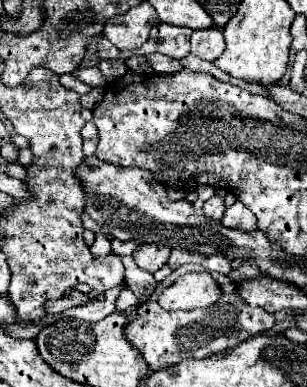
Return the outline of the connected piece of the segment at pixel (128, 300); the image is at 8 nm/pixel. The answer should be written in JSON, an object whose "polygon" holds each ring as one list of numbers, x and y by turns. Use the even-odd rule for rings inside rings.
{"polygon":[[124,285,124,289,122,289,122,291,120,291,120,295,118,295,116,307,118,307,118,309,122,309,122,311,126,311,128,307,132,307,132,305,136,305,136,303,138,303,136,295,132,293,132,289,130,289,130,287,126,287,126,285]]}

